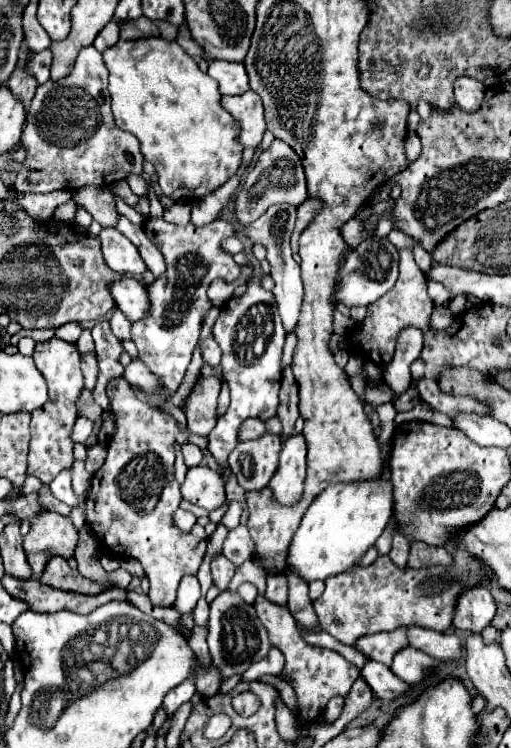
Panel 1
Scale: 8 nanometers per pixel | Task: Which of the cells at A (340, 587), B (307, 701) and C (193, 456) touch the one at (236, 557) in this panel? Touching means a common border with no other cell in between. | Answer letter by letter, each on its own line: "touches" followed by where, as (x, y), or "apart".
A: apart
B: touches (245, 561)
C: apart

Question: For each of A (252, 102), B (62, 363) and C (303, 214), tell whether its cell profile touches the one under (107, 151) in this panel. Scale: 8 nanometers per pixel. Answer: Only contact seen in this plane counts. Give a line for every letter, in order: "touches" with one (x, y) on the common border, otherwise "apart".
A: apart
B: apart
C: apart

